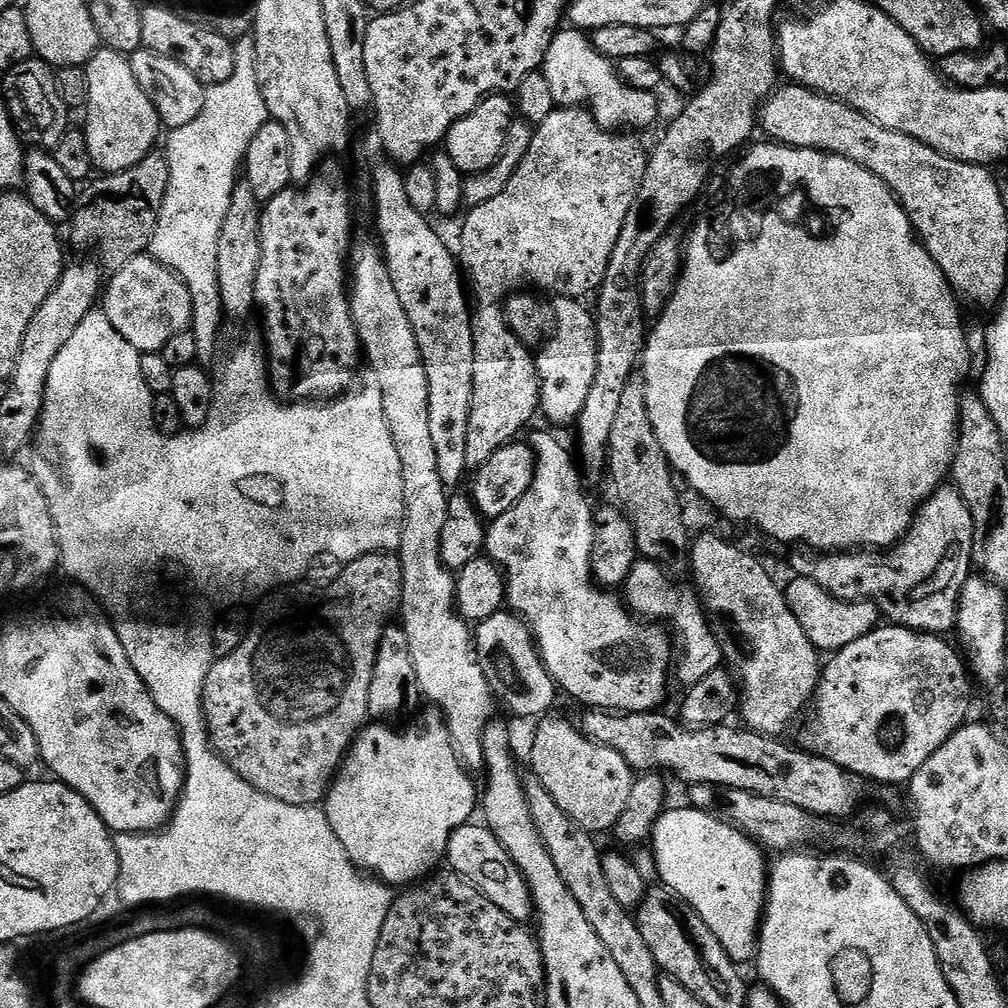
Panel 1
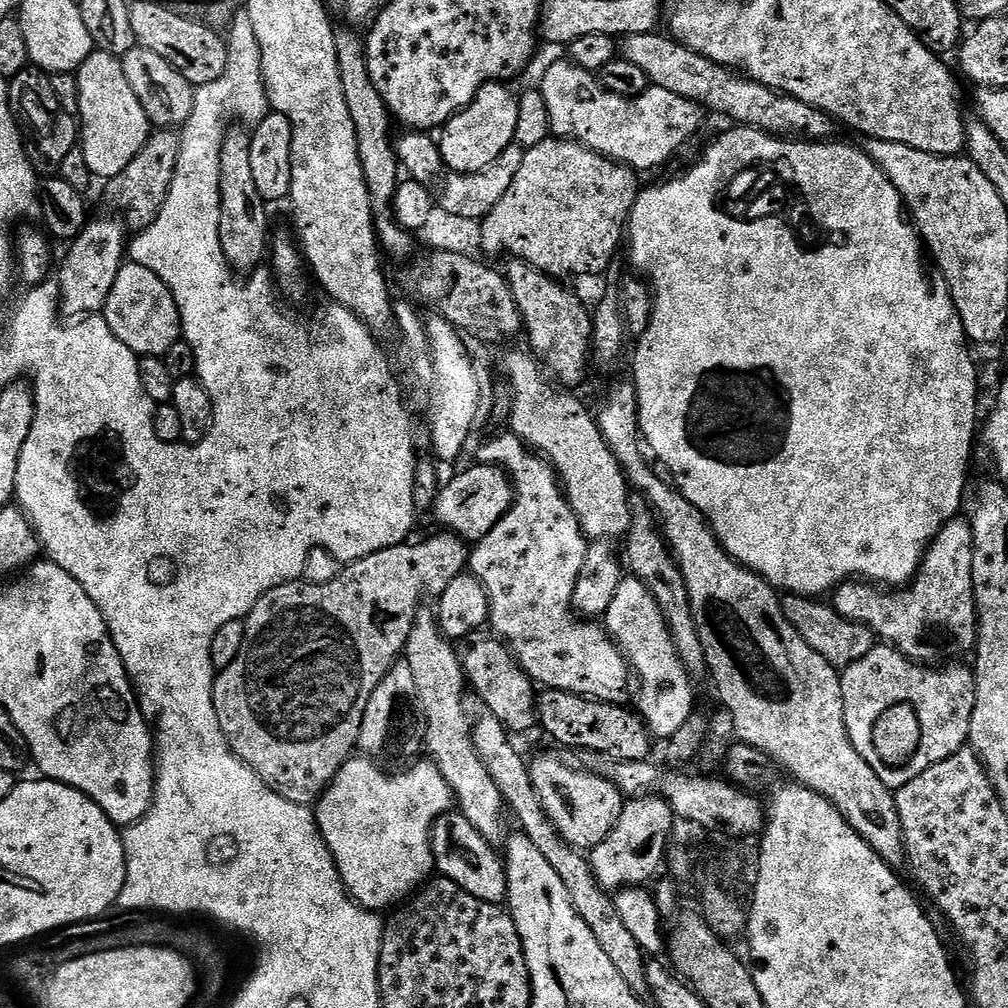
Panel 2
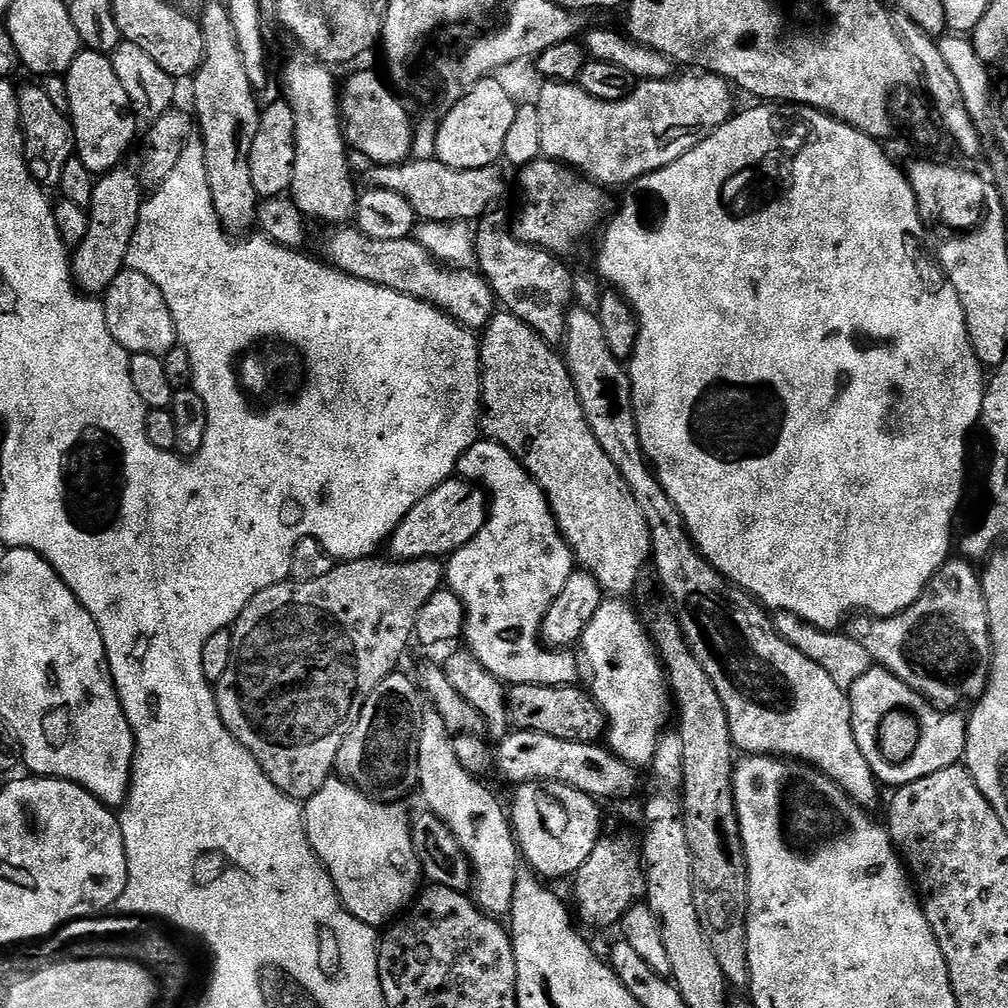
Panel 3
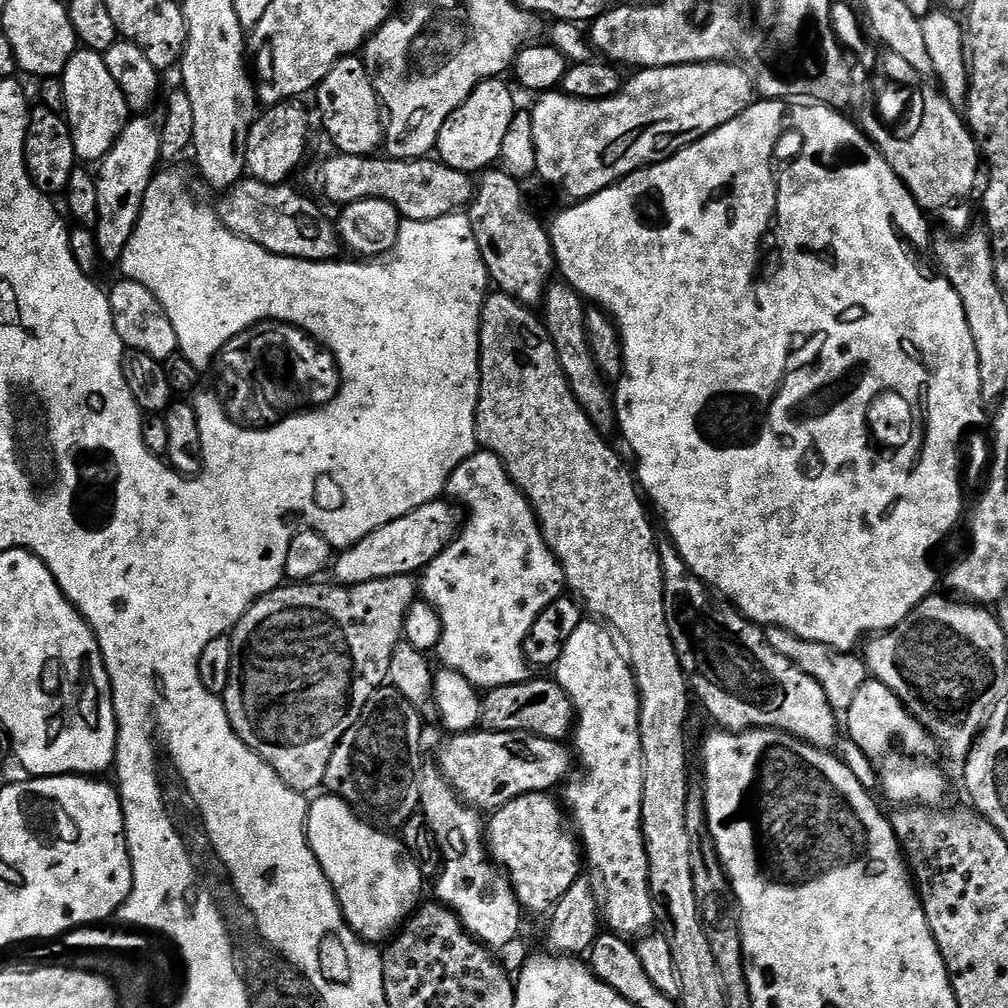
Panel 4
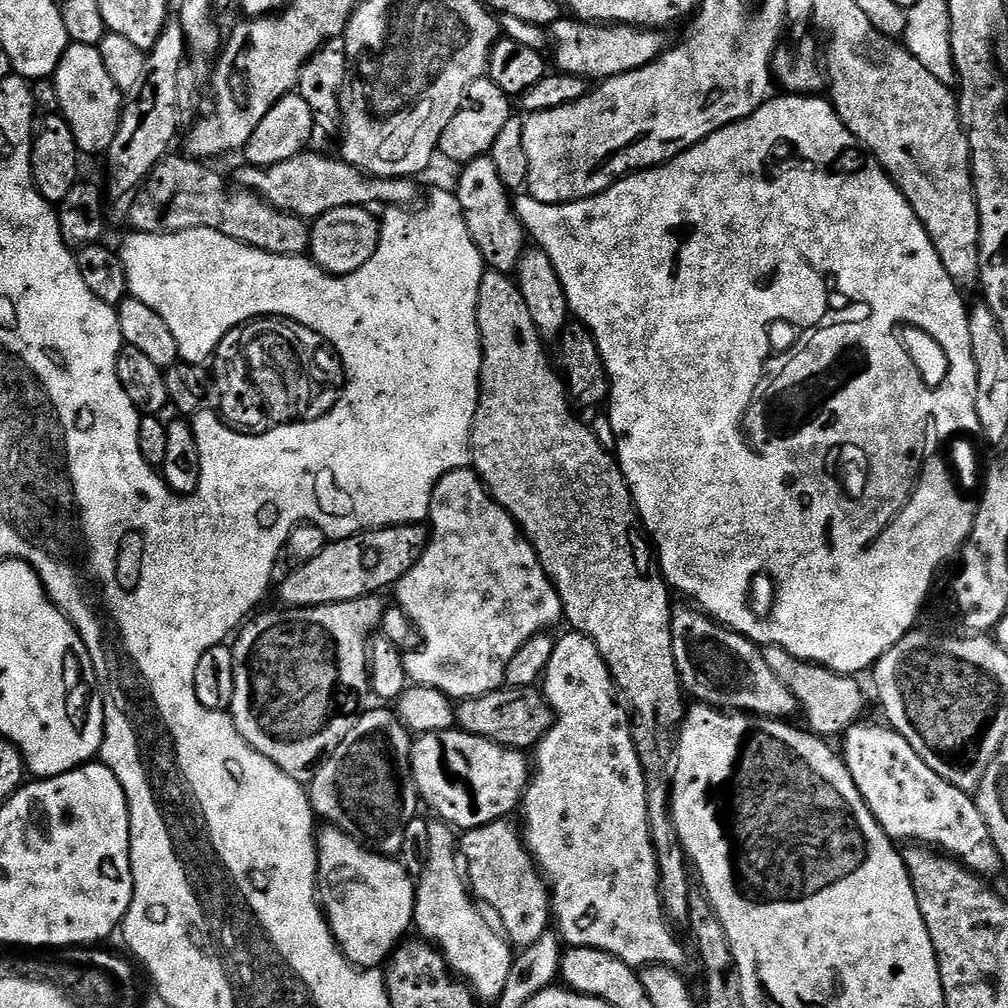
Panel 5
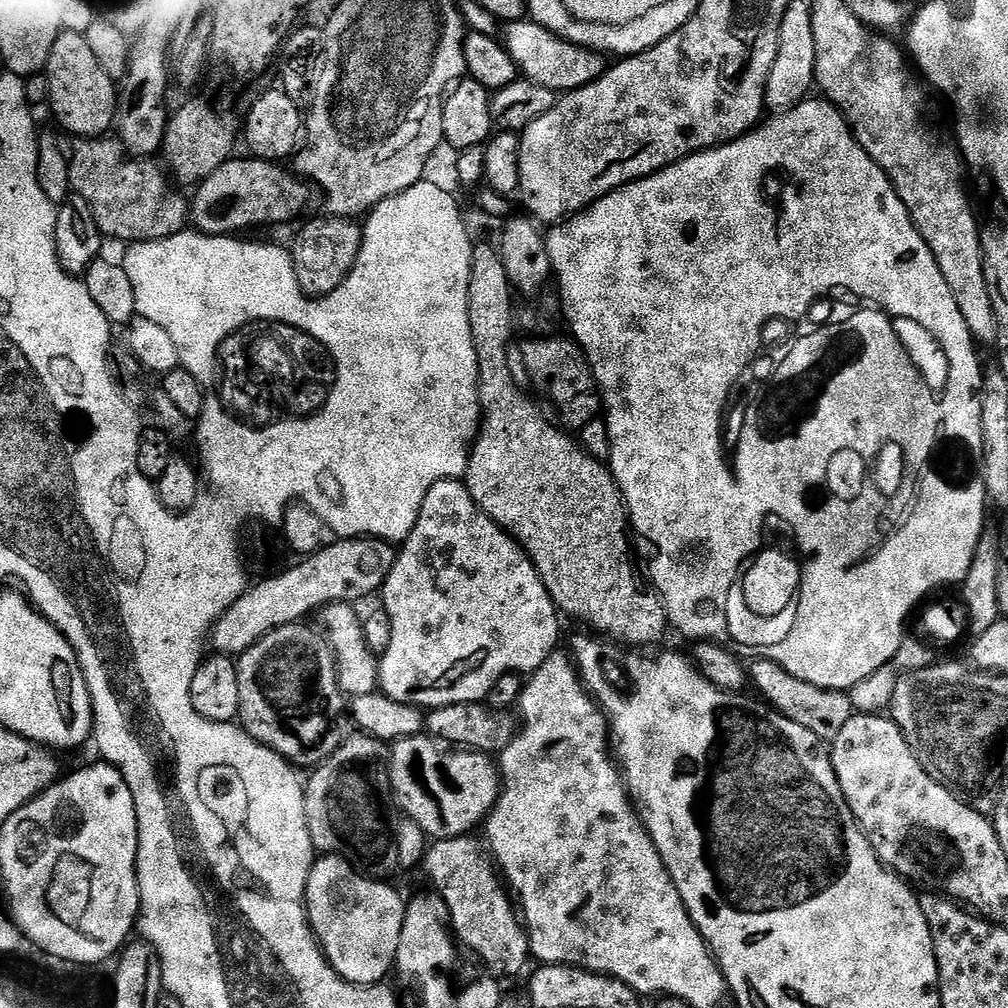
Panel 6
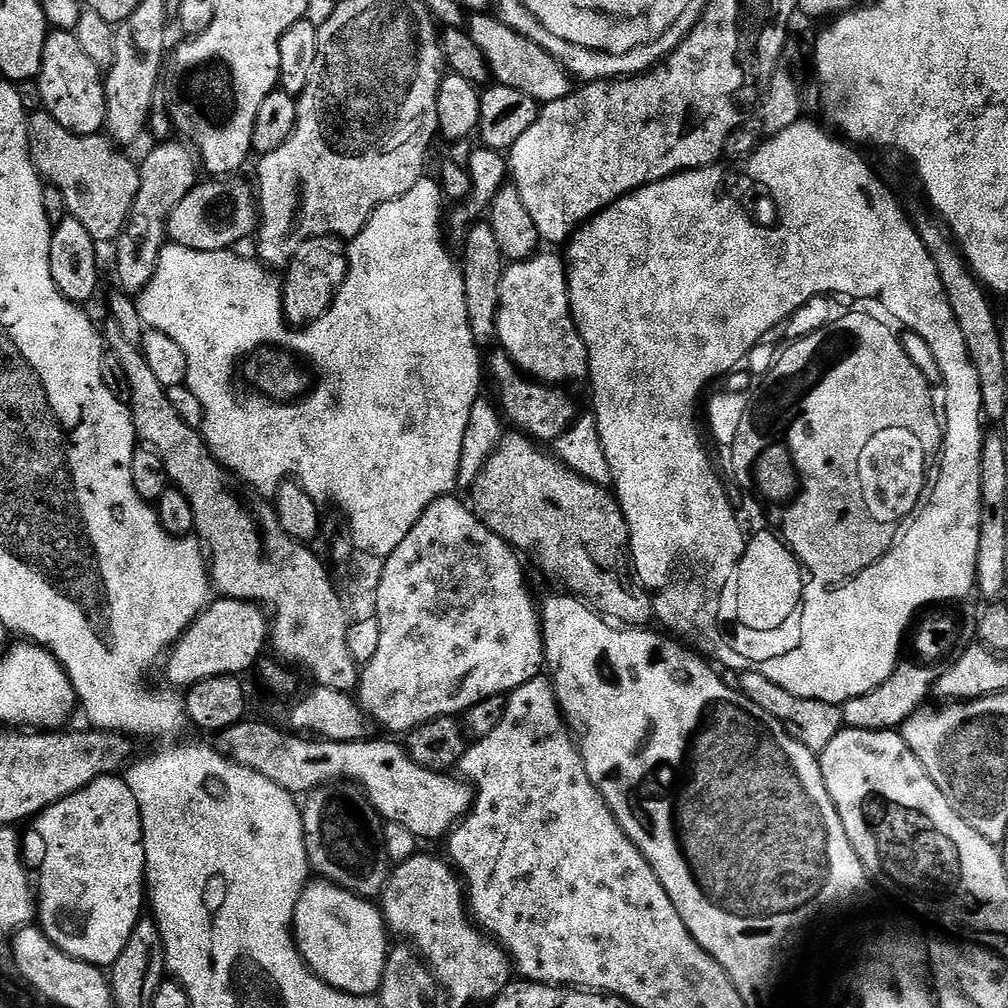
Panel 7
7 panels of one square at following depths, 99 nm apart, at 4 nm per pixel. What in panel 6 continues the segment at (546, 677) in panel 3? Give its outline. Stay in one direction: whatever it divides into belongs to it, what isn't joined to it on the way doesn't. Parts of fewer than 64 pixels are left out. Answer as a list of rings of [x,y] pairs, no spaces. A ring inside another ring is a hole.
[[[463,479],[443,480],[434,482],[434,486],[430,486],[420,507],[418,522],[414,526],[414,530],[405,538],[402,547],[396,553],[396,561],[382,589],[383,596],[382,611],[390,618],[390,642],[379,657],[379,691],[399,704],[410,704],[413,708],[421,710],[454,706],[455,704],[475,704],[487,697],[488,691],[492,689],[494,682],[498,682],[498,678],[509,674],[536,672],[538,666],[542,666],[542,662],[546,662],[546,658],[550,658],[550,654],[561,647],[560,620],[562,621],[562,616],[555,602],[550,598],[534,562],[525,554],[519,542],[503,528],[499,528],[474,502]]]

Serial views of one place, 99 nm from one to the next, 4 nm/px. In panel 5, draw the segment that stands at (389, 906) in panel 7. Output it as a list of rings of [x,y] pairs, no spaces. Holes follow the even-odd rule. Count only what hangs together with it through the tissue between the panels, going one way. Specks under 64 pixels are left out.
[[[505,818],[481,828],[467,829],[459,837],[458,852],[473,897],[481,905],[489,904],[500,915],[499,927],[508,943],[523,950],[534,946],[534,942],[538,942],[538,938],[549,931],[553,919],[552,894],[547,880],[524,843],[521,829],[517,825],[515,828],[512,822]]]

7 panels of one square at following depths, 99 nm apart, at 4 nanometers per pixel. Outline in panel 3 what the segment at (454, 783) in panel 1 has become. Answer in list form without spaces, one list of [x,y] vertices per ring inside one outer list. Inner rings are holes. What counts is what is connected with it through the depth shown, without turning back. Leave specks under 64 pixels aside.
[[[333,778],[302,808],[308,840],[330,874],[341,902],[354,918],[373,926],[395,921],[421,887],[420,858],[412,844],[412,825],[404,807],[400,802],[373,798],[343,778]]]

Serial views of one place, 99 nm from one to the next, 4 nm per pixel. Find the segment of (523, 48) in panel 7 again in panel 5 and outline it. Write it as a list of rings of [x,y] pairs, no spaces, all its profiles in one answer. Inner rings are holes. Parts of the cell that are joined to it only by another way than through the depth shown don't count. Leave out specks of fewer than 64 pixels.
[[[561,18],[550,25],[550,52],[556,55],[555,71],[589,82],[603,82],[659,60],[666,50],[664,35],[663,31],[634,24],[605,24],[579,18]]]

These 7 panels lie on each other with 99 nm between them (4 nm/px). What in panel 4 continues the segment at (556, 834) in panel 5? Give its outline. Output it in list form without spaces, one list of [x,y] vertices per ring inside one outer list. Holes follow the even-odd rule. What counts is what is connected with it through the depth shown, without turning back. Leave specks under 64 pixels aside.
[[[592,618],[581,619],[578,630],[570,634],[566,642],[566,650],[562,650],[562,658],[558,658],[554,669],[554,679],[560,685],[560,689],[570,698],[570,702],[576,708],[576,723],[574,725],[574,756],[585,768],[584,776],[573,775],[567,781],[563,789],[564,800],[567,811],[570,813],[571,823],[574,825],[575,835],[582,849],[582,860],[586,865],[586,879],[592,886],[592,893],[596,895],[596,905],[600,907],[600,915],[609,933],[623,936],[625,938],[636,938],[649,931],[648,927],[656,924],[656,905],[652,903],[650,894],[650,882],[648,881],[648,859],[646,858],[646,846],[644,845],[644,835],[640,829],[642,822],[642,742],[640,741],[640,695],[636,689],[636,679],[632,673],[631,663],[626,659],[625,653],[616,649],[617,641],[613,633],[609,631],[603,623],[597,622]]]

